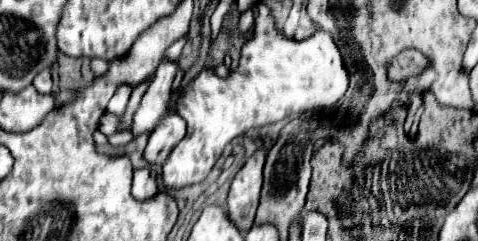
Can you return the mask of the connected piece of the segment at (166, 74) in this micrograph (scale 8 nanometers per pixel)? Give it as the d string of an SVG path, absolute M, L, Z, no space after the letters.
M163 60L159 64L155 78L149 84L145 96L141 98L139 110L135 114L135 122L133 122L133 128L131 128L133 136L149 134L151 128L155 128L155 124L159 122L159 118L169 112L171 84L175 80L177 68L179 68L177 62L171 62L171 60Z

